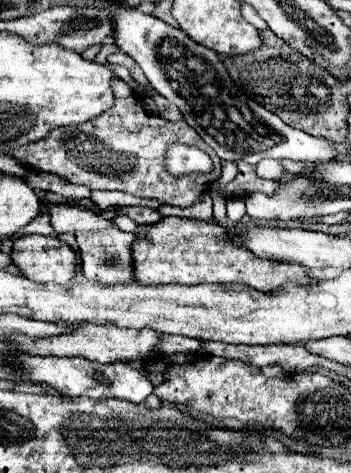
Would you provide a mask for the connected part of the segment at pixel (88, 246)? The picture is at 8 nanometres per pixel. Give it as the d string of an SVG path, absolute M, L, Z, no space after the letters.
M106 228L100 232L78 232L76 234L80 252L82 252L82 274L88 280L96 280L104 286L120 286L136 282L132 276L132 244L136 242L134 234L122 232L118 228Z

